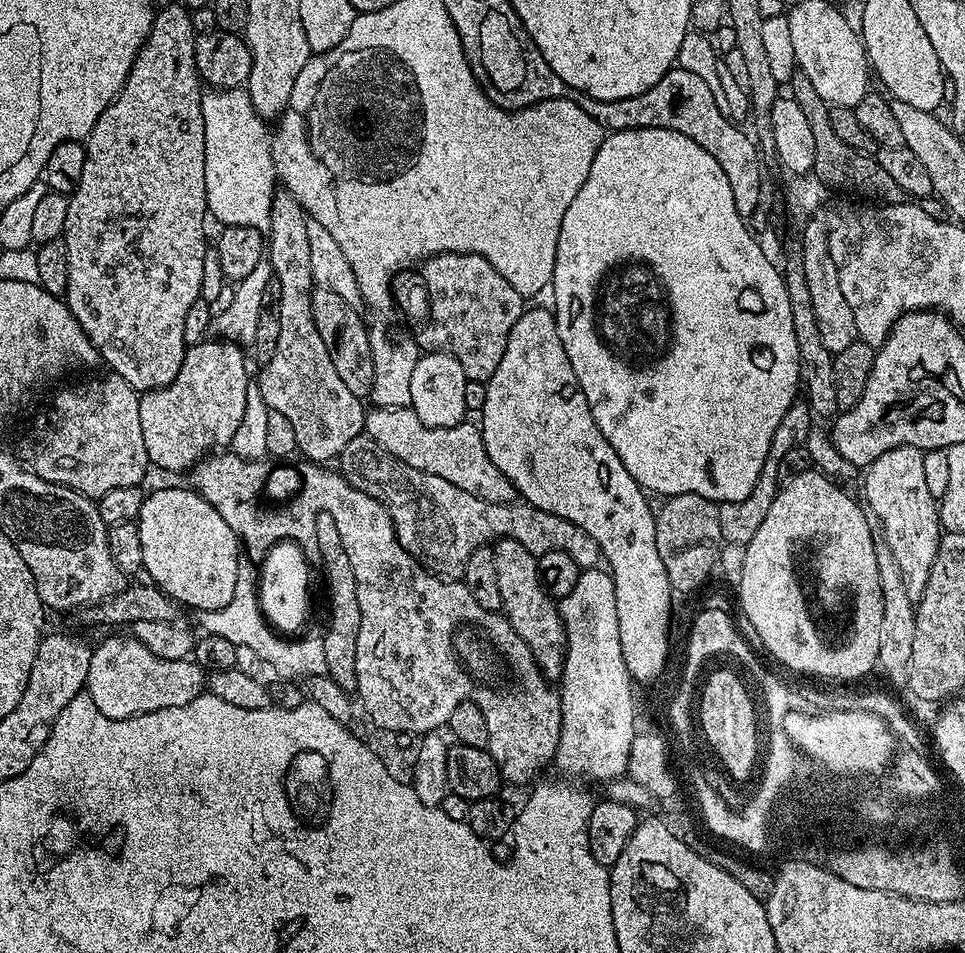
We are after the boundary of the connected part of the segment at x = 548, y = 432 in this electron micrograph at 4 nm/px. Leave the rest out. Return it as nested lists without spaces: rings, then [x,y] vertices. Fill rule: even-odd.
[[[525,307],[524,314],[514,322],[514,330],[510,330],[506,354],[502,354],[498,370],[486,381],[486,406],[482,413],[486,454],[490,454],[490,462],[506,474],[523,503],[558,514],[558,518],[566,518],[566,522],[574,522],[574,526],[586,530],[586,534],[598,542],[603,563],[608,563],[607,571],[616,584],[619,634],[626,670],[636,682],[661,679],[670,643],[668,623],[672,620],[674,591],[655,542],[654,508],[648,505],[649,497],[640,484],[634,482],[630,470],[622,466],[622,458],[614,454],[614,446],[602,438],[602,430],[598,430],[586,394],[582,394],[570,366],[570,358],[566,358],[566,350],[562,350],[555,315],[544,308]]]

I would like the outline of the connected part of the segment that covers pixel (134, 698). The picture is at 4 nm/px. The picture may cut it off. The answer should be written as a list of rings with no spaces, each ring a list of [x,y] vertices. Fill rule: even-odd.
[[[131,634],[110,636],[93,647],[86,691],[94,706],[111,720],[130,720],[154,710],[186,706],[205,688],[206,673],[191,659],[158,658]]]

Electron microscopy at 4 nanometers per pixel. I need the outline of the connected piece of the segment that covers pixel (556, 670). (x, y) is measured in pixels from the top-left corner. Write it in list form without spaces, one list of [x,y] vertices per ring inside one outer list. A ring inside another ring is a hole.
[[[509,539],[497,540],[494,544],[494,563],[498,574],[498,591],[502,593],[503,615],[507,616],[510,623],[514,626],[518,638],[522,638],[522,642],[526,642],[526,646],[530,646],[534,662],[540,667],[540,673],[549,682],[559,681],[564,674],[568,639],[566,638],[564,619],[560,616],[559,607],[554,603],[553,597],[545,592],[544,586],[540,582],[538,557],[530,550],[526,550],[526,546],[522,546],[522,542],[514,542]]]

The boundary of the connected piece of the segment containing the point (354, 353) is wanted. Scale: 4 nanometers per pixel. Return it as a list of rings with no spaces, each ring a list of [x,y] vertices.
[[[313,287],[312,313],[314,326],[318,326],[318,334],[322,334],[322,342],[326,342],[326,350],[330,350],[330,362],[334,362],[334,370],[338,370],[338,378],[350,389],[350,394],[361,398],[367,397],[374,386],[374,358],[370,358],[369,325],[359,316],[357,305],[346,302],[334,290]]]

